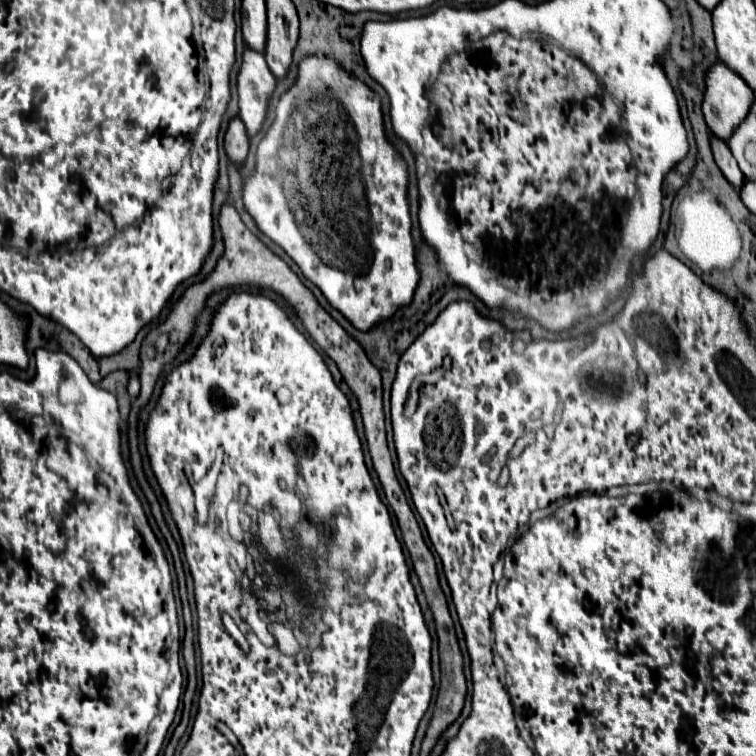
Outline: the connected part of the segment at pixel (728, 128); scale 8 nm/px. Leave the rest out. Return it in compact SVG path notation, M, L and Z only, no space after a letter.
M720 59L706 71L704 81L706 81L706 91L704 91L704 99L702 99L704 119L706 119L708 127L710 127L710 131L726 141L732 135L732 131L748 115L748 109L750 109L750 105L754 101L754 91L746 85L746 81L736 71L732 71Z

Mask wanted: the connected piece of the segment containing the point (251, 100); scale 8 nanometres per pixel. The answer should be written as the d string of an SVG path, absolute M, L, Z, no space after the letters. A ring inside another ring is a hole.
M246 47L242 53L242 65L236 77L240 119L244 121L248 135L256 135L266 119L268 99L274 91L274 75L266 65L262 53Z

